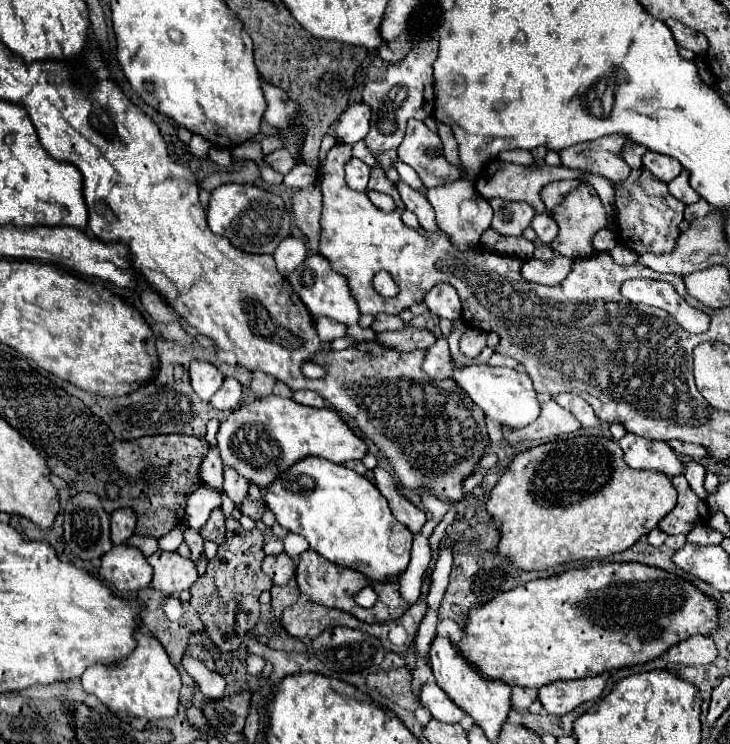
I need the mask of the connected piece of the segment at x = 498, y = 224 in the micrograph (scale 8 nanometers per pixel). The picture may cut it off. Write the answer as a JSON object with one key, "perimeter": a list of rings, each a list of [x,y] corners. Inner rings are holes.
{"perimeter":[[[491,199],[489,203],[495,211],[491,227],[505,237],[523,235],[523,231],[531,225],[531,219],[535,217],[535,211],[525,203],[503,201],[503,199]]]}

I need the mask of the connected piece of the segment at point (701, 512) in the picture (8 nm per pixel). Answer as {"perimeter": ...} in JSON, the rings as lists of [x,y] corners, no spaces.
{"perimeter":[[[675,475],[671,477],[673,487],[677,489],[677,505],[675,509],[665,515],[659,523],[659,529],[665,531],[667,535],[687,535],[695,525],[701,525],[709,521],[709,507],[703,499],[695,497],[695,493],[691,493],[691,487],[687,485],[687,479],[683,475]]]}

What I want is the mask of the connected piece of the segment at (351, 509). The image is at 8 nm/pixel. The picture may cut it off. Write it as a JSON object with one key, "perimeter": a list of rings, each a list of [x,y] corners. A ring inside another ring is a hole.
{"perimeter":[[[305,457],[285,471],[265,493],[279,525],[305,537],[313,551],[343,567],[361,571],[371,581],[389,581],[405,573],[411,561],[413,533],[397,523],[387,499],[373,481],[321,457]]]}

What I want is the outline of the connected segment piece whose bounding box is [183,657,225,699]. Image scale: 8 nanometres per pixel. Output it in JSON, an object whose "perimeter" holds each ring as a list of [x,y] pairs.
{"perimeter":[[[183,657],[183,665],[187,669],[187,673],[195,679],[195,683],[199,685],[201,693],[209,699],[221,699],[225,693],[225,679],[215,673],[209,671],[201,661],[191,659],[191,657]]]}

